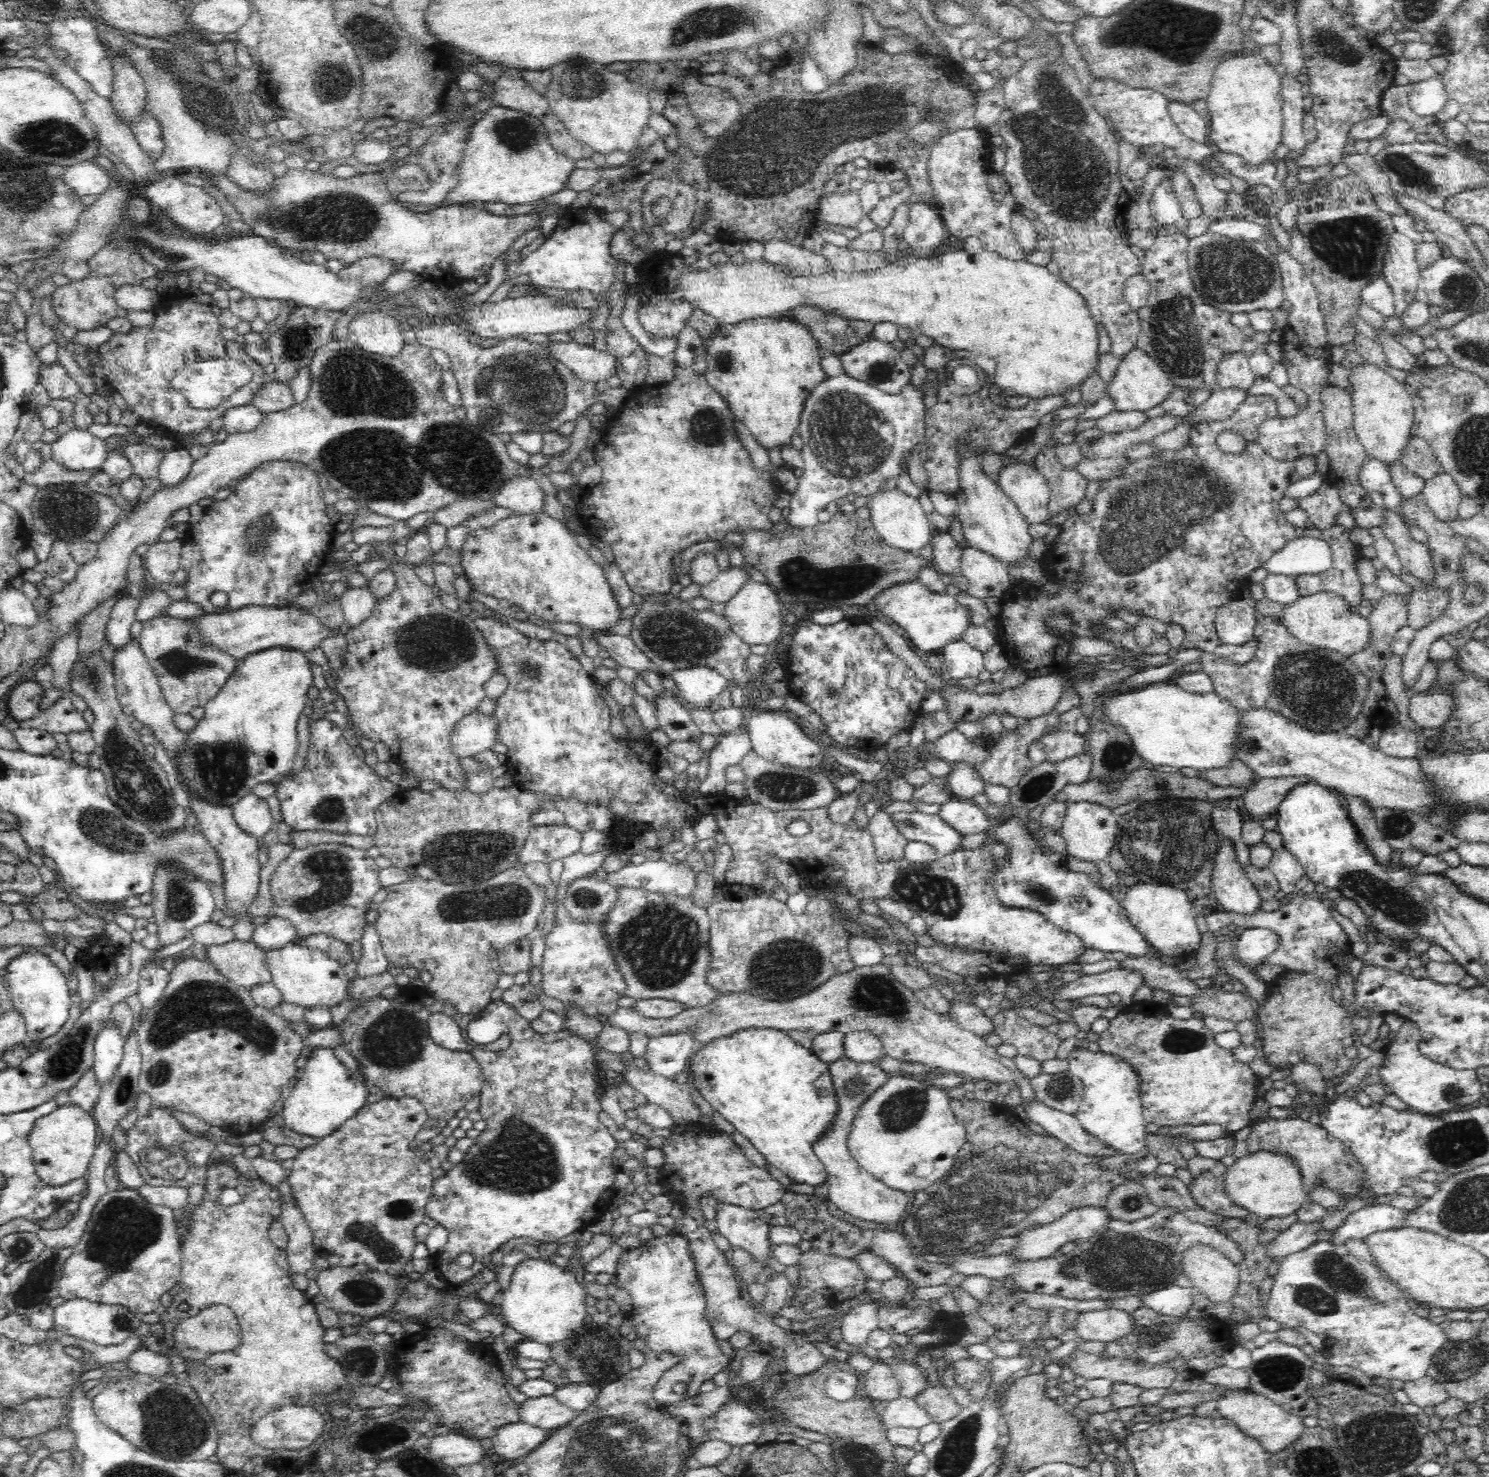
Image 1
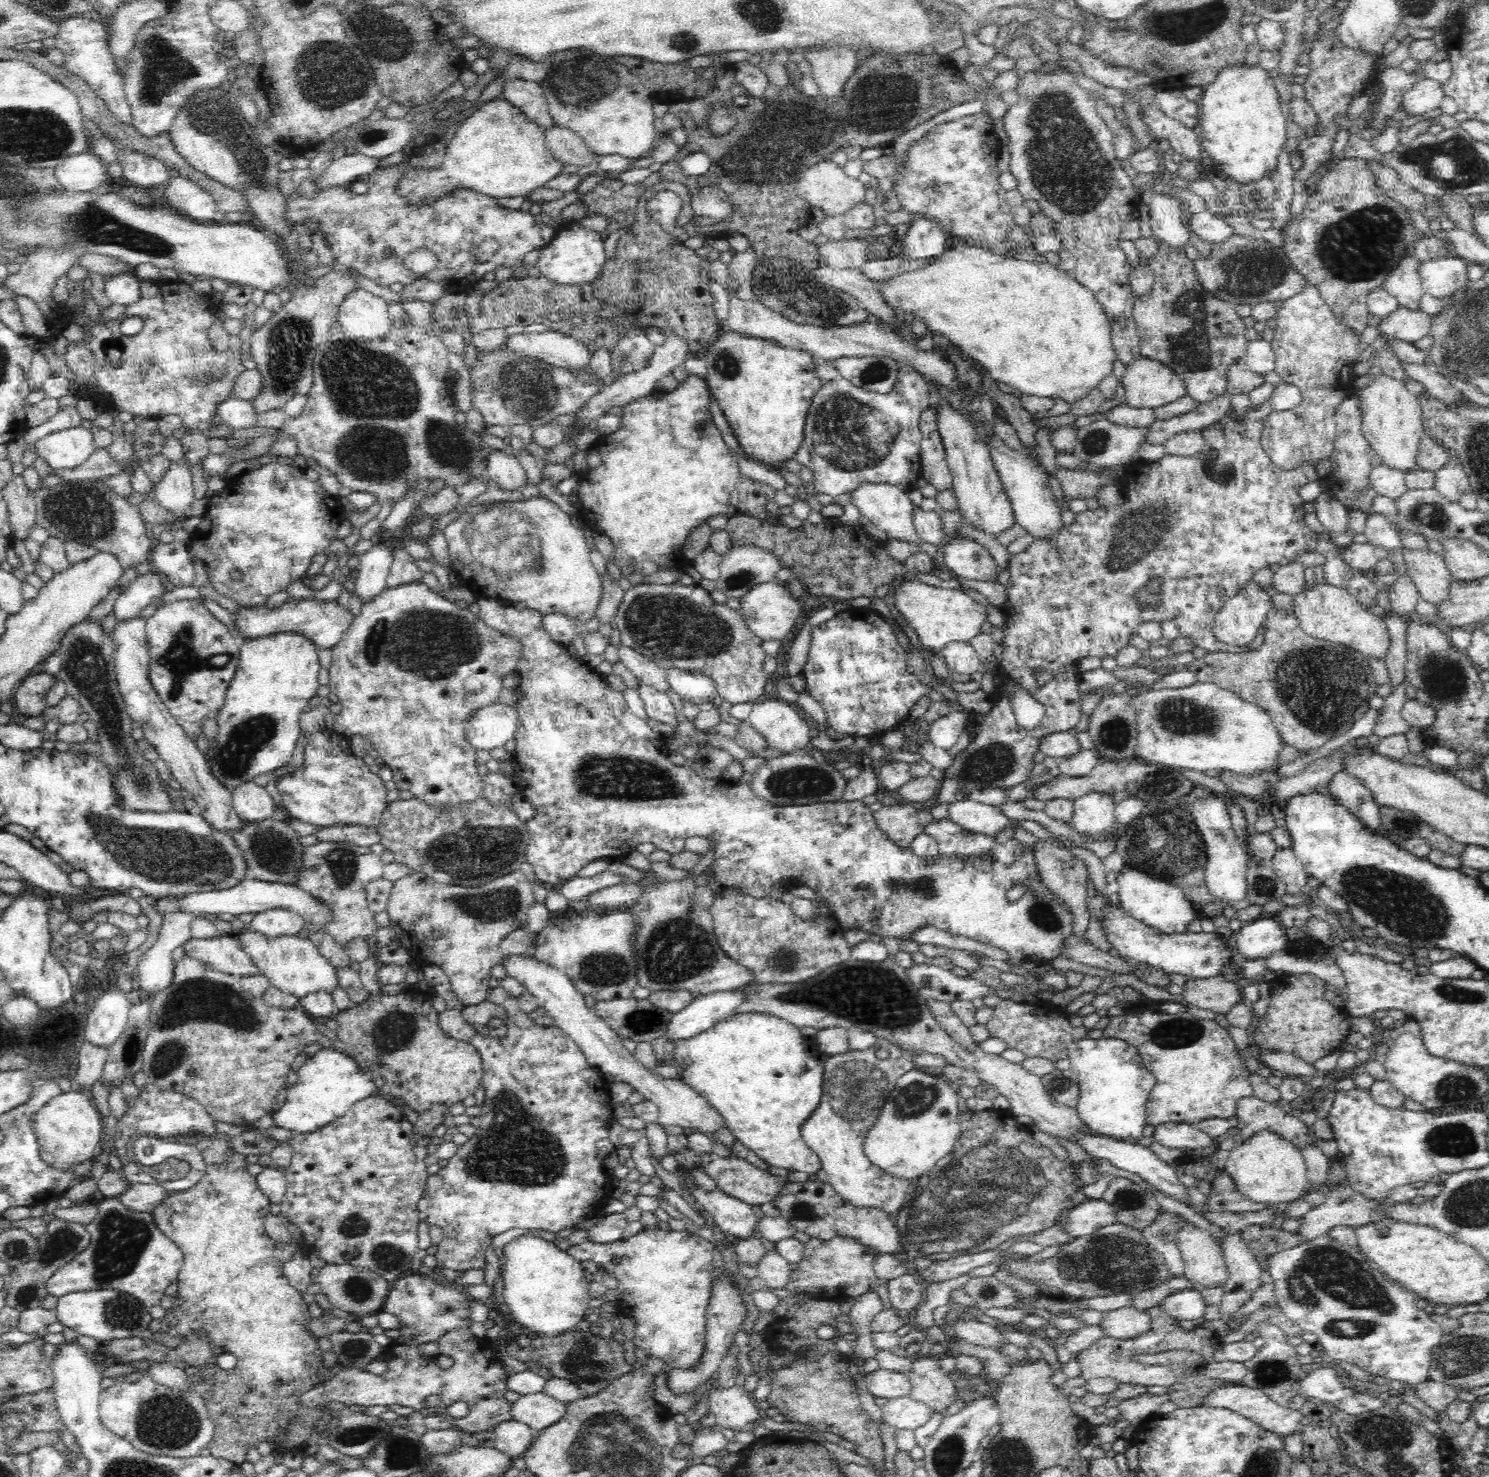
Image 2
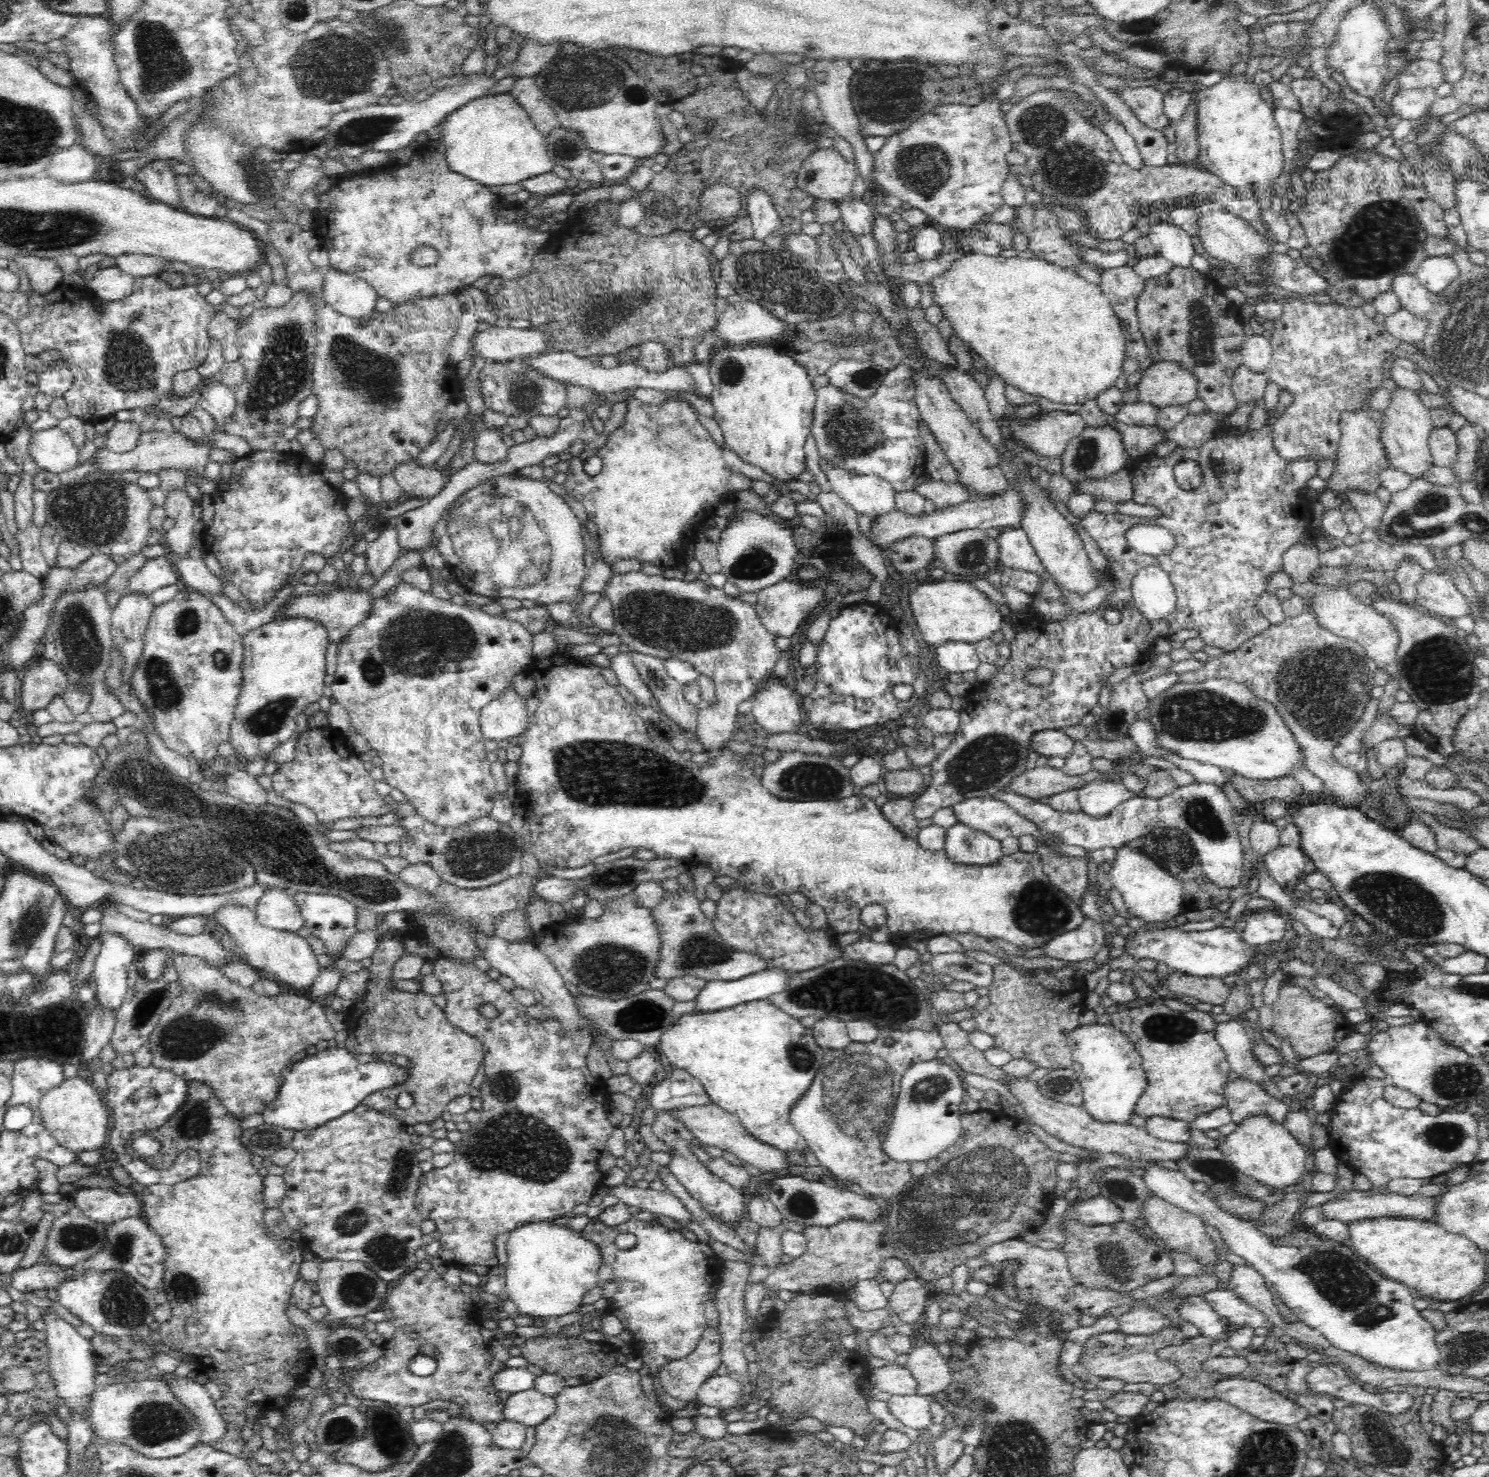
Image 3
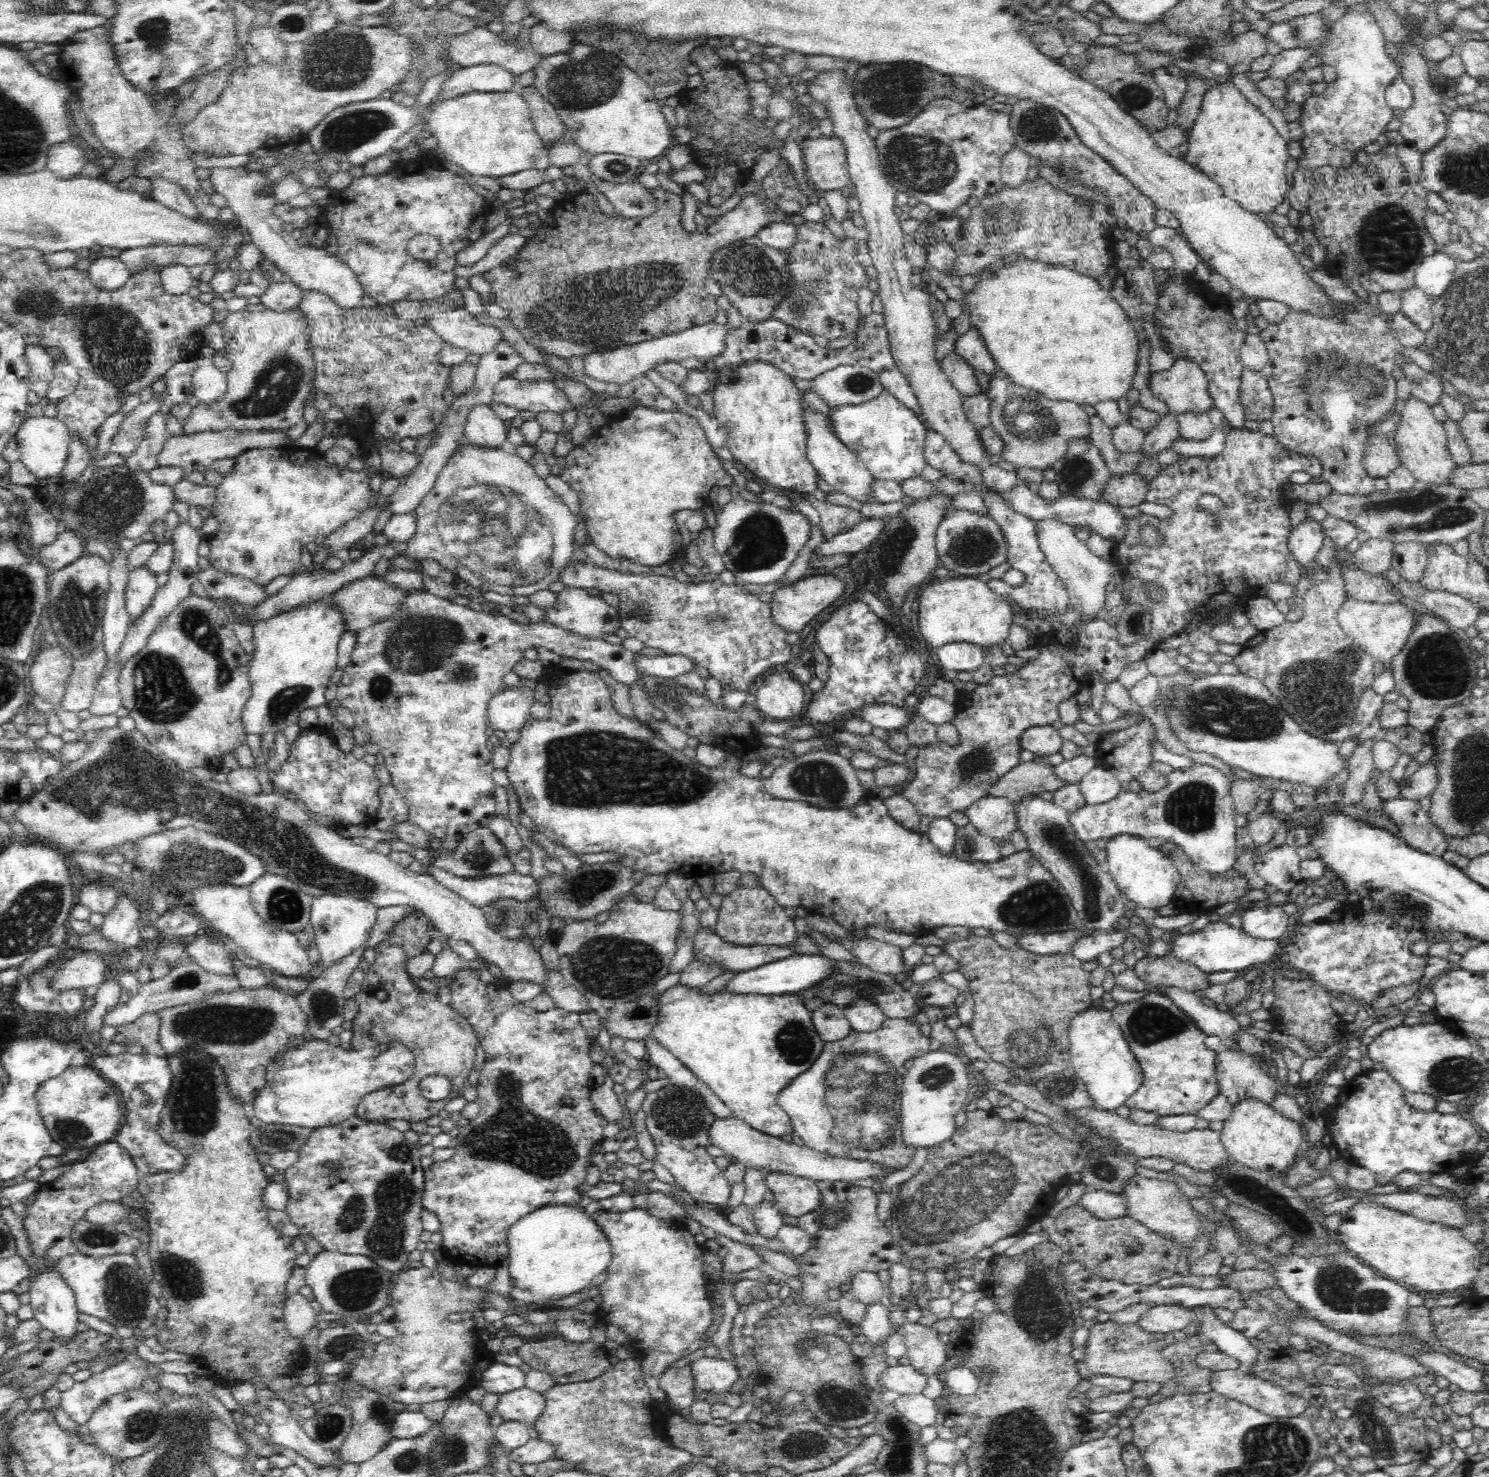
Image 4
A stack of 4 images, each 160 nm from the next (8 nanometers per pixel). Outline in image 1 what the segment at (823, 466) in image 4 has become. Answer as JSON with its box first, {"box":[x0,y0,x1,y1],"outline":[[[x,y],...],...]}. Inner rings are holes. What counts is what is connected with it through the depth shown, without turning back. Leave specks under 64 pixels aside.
{"box":[866,489,932,553],"outline":[[[900,489],[878,491],[870,496],[866,506],[870,509],[871,521],[876,531],[886,539],[888,544],[907,550],[911,553],[918,553],[932,540],[932,526],[930,516],[924,513],[919,498],[906,495]]]}

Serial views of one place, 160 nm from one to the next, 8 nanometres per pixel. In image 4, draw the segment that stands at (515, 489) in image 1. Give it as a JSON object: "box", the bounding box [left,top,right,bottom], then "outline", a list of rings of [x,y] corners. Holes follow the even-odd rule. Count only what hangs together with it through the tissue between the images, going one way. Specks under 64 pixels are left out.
{"box":[464,403,506,450],"outline":[[[476,403],[469,408],[464,429],[465,442],[476,448],[500,450],[506,442],[504,421],[496,416],[488,404]]]}

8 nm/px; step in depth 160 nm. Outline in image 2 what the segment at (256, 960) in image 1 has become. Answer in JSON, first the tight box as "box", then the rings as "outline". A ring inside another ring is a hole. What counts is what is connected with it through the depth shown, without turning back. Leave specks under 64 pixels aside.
{"box":[182,934,261,978],"outline":[[[231,934],[208,940],[191,938],[186,944],[182,944],[182,948],[186,955],[202,961],[207,967],[232,976],[248,978],[261,974],[252,957],[242,949],[240,941]]]}

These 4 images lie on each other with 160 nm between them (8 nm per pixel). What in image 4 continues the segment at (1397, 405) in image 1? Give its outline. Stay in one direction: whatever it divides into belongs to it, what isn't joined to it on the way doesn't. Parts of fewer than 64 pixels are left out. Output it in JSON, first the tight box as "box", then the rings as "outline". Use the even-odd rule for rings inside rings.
{"box":[1395,395,1456,484],"outline":[[[1413,395],[1406,398],[1404,410],[1400,413],[1400,422],[1395,428],[1395,456],[1399,466],[1410,470],[1417,481],[1428,484],[1448,483],[1447,476],[1456,466],[1447,453],[1446,433],[1440,422],[1432,415],[1432,407],[1421,402]]]}

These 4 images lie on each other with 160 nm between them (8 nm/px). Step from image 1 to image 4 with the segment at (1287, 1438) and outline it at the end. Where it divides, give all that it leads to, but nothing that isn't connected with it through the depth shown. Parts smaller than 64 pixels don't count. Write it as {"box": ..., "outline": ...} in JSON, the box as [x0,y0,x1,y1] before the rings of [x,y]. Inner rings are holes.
{"box":[1210,1368,1310,1418],"outline":[[[1241,1368],[1213,1371],[1210,1382],[1212,1390],[1221,1394],[1224,1398],[1235,1400],[1272,1418],[1298,1418],[1310,1405],[1304,1398],[1288,1392],[1281,1386],[1274,1386],[1271,1382],[1256,1378],[1248,1372],[1244,1372]]]}

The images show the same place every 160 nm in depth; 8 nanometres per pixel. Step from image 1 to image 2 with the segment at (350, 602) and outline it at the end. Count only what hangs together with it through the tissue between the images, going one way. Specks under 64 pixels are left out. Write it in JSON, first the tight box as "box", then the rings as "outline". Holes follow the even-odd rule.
{"box":[352,542,393,607],"outline":[[[380,542],[359,556],[358,575],[354,577],[356,587],[352,590],[364,607],[386,590],[386,579],[393,560],[392,548]]]}

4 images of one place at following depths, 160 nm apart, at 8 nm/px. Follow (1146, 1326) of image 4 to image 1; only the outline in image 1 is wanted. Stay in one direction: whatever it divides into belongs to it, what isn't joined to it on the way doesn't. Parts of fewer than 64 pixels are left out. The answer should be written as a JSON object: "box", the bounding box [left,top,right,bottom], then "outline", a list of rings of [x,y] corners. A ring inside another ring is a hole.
{"box":[1074,1308,1133,1342],"outline":[[[1114,1308],[1079,1312],[1074,1322],[1074,1332],[1082,1342],[1112,1342],[1133,1327],[1131,1313]]]}

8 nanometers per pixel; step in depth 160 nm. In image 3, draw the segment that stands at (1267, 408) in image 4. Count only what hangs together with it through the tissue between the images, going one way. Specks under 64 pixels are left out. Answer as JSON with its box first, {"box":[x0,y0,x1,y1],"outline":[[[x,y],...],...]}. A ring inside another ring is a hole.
{"box":[1230,364,1269,406],"outline":[[[1241,364],[1234,371],[1230,389],[1232,389],[1237,402],[1259,401],[1262,406],[1268,383],[1269,378],[1265,372],[1258,374]]]}

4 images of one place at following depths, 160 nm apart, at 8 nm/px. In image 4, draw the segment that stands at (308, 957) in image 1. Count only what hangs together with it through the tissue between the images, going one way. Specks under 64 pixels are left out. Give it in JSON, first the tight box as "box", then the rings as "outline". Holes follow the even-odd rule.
{"box":[189,884,317,978],"outline":[[[231,884],[222,886],[206,886],[189,893],[190,903],[196,912],[200,912],[202,920],[213,930],[222,932],[230,940],[236,942],[248,958],[256,960],[260,968],[268,968],[275,974],[288,978],[312,978],[317,971],[317,964],[310,962],[305,946],[298,940],[295,933],[275,930],[254,910],[249,889]]]}

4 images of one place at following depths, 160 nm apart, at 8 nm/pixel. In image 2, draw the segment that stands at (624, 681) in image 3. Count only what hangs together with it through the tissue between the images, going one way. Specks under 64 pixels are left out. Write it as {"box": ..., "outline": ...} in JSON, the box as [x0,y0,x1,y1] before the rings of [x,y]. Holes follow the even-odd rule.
{"box":[636,684,678,731],"outline":[[[644,684],[636,689],[638,689],[645,706],[645,717],[662,722],[675,731],[678,728],[678,710],[667,693]]]}

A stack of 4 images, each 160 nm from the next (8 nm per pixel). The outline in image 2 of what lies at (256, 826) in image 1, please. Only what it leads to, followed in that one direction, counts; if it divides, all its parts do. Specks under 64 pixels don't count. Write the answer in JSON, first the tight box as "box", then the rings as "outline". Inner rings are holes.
{"box":[232,781,276,824],"outline":[[[254,781],[238,786],[232,793],[232,800],[243,824],[258,824],[270,820],[276,810],[276,803],[270,794]]]}

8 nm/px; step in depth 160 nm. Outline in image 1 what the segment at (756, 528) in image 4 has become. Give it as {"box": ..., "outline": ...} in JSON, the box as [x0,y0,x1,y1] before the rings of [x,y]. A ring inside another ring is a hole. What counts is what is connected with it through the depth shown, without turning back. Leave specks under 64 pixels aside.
{"box":[700,566,748,603],"outline":[[[731,566],[728,570],[719,571],[711,584],[700,588],[700,598],[715,603],[726,603],[742,588],[746,582],[748,572],[740,566]]]}

